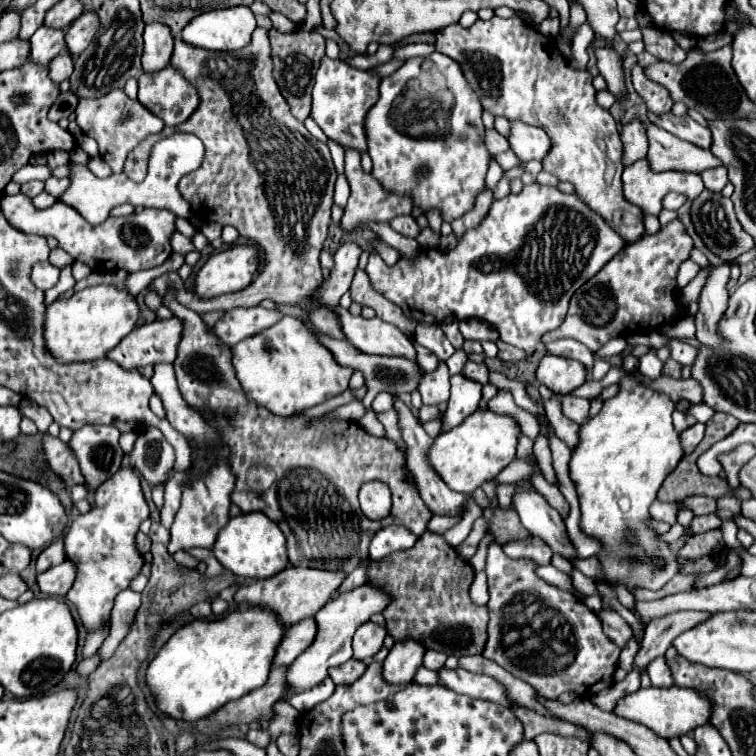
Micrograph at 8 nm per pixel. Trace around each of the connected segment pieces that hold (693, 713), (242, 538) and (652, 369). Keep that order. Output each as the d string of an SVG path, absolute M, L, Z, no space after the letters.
M650 686L650 688L636 690L636 694L628 694L628 698L622 698L612 712L632 722L640 722L642 726L648 726L658 736L670 740L670 738L692 732L702 722L708 722L710 718L708 710L710 710L710 702L706 702L702 694L698 694L696 690L678 688L678 686L672 686L672 688Z
M248 512L230 518L228 526L218 534L212 552L228 572L242 578L266 580L276 576L280 570L288 568L286 538L282 530L276 526L276 522L272 522L262 512Z
M650 350L646 356L642 356L640 358L640 366L638 366L638 370L646 376L646 378L658 378L660 374L662 374L662 362L656 358L656 354L654 354L654 350Z

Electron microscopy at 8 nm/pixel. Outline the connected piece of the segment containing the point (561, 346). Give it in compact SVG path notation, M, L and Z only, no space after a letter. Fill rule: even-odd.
M556 340L556 342L552 342L552 346L546 346L546 350L550 354L556 354L556 356L578 360L580 364L586 366L586 370L592 370L592 366L594 366L592 352L584 344L580 344L576 340Z

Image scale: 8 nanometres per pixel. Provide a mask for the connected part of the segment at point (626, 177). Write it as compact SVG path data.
M646 160L626 166L622 172L622 192L628 202L636 204L644 214L658 216L662 210L662 200L674 190L686 190L690 200L698 198L704 184L698 174L690 172L652 172Z

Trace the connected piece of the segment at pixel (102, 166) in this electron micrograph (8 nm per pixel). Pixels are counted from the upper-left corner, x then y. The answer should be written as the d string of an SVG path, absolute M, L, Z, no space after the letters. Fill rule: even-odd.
M101 156L92 157L87 166L90 171L99 178L108 177L112 173L111 168L102 160Z

